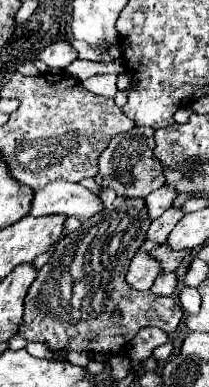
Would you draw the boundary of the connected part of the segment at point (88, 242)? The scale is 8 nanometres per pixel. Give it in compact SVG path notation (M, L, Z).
M101 190L99 198L103 198L105 208L93 218L81 222L75 232L65 234L59 240L55 254L47 260L47 264L39 270L37 280L31 284L25 296L25 314L23 326L17 334L21 334L27 342L43 342L49 350L75 350L75 352L105 352L117 354L121 352L139 328L157 326L167 334L173 334L183 318L183 310L179 302L171 296L159 296L151 290L139 292L127 286L125 274L133 254L145 242L145 232L151 220L147 218L145 200L141 198L119 198L113 190Z

